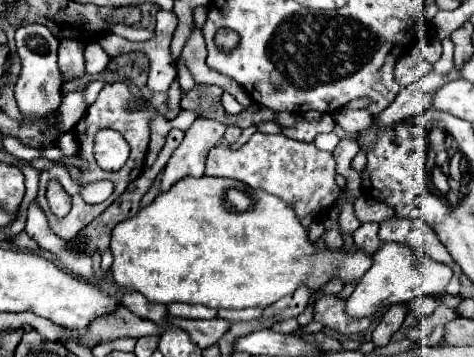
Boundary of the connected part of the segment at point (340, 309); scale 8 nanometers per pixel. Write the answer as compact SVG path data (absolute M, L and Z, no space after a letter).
M322 295L316 301L314 307L314 321L320 321L324 327L338 331L338 333L362 333L364 329L370 327L374 317L364 317L364 319L354 319L344 313L346 301L338 299L334 295Z

